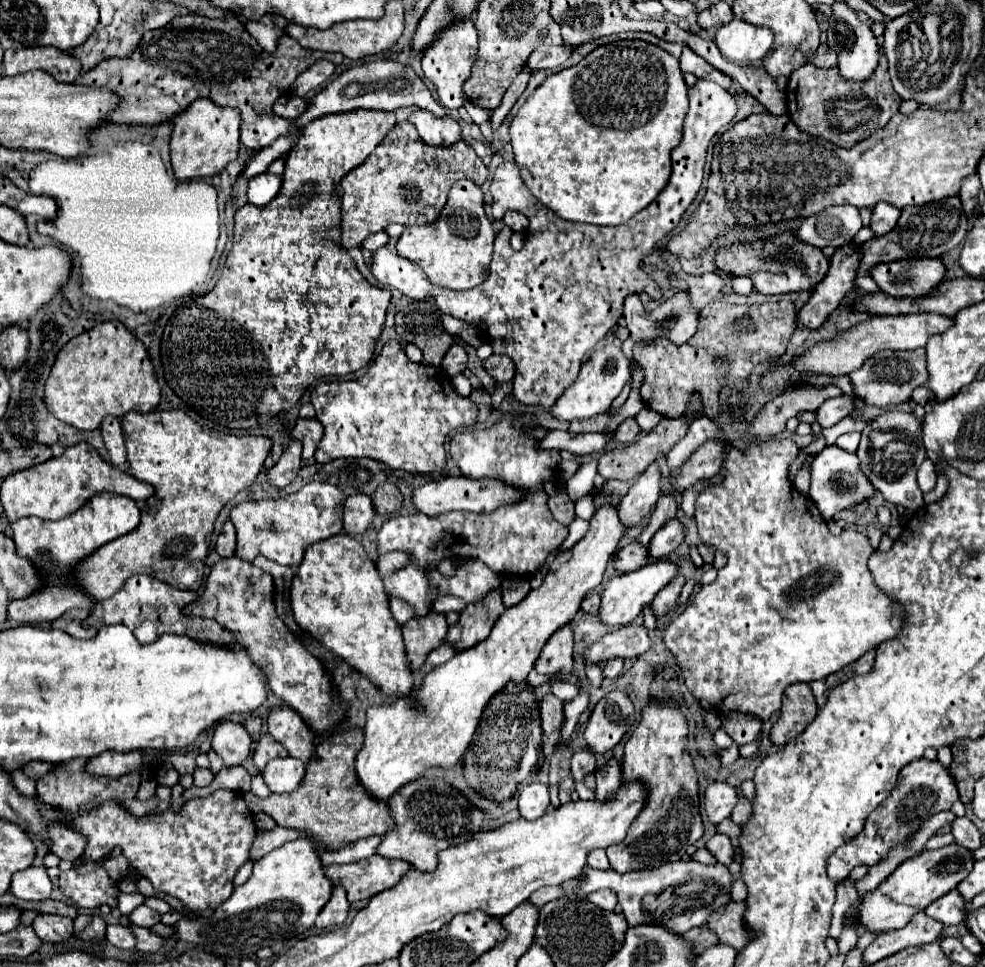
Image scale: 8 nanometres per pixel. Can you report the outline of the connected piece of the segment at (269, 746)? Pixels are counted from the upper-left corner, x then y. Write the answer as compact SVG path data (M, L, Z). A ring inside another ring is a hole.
M268 733L262 735L254 749L254 765L262 771L268 761L282 759L282 757L288 757L288 751L272 735L268 735Z

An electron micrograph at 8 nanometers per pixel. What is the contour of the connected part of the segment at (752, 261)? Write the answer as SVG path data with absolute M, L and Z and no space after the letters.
M794 231L776 233L774 237L756 239L756 241L736 241L726 245L714 255L716 269L730 275L750 277L754 289L764 295L782 295L792 291L814 289L828 271L828 259L818 247L812 247L796 237Z

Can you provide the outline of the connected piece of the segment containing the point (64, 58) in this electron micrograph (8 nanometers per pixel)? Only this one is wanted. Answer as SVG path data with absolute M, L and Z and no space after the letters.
M30 47L4 53L4 75L20 75L28 71L46 71L60 83L74 83L82 65L70 53L56 47Z

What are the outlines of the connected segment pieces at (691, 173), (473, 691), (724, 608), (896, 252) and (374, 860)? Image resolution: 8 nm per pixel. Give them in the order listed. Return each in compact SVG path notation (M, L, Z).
M698 79L694 87L688 89L690 109L684 119L684 137L682 143L672 149L672 177L668 185L662 189L662 193L650 203L646 209L642 209L638 215L634 215L628 223L618 227L600 227L600 225L586 225L586 223L572 223L564 221L558 215L554 215L550 209L540 205L540 201L530 193L530 189L524 185L518 165L514 161L504 161L492 179L492 213L506 213L506 211L518 211L528 217L530 227L526 233L526 245L522 251L512 251L510 247L510 235L512 231L504 227L494 241L494 259L490 263L490 275L484 283L476 285L470 291L454 291L446 287L436 287L428 281L426 273L410 259L400 257L398 253L388 251L386 247L380 247L372 253L370 273L386 287L398 289L402 295L408 295L418 301L434 301L446 315L452 315L456 319L462 319L470 325L476 325L486 337L490 337L490 345L496 355L508 355L516 365L516 377L514 377L514 397L522 401L524 405L536 405L542 409L550 409L554 401L564 393L570 383L574 383L574 377L578 377L580 365L584 355L600 341L604 335L616 327L618 319L624 311L624 299L632 293L648 293L652 299L660 297L660 287L656 281L640 269L642 259L652 251L652 247L666 237L680 221L682 213L688 209L688 205L694 201L704 173L706 163L706 151L716 135L724 125L728 125L736 115L736 99L726 89L722 89L716 83Z
M604 503L590 519L588 533L556 557L538 589L504 611L488 639L434 667L410 695L368 709L366 739L356 755L356 773L376 799L388 799L398 787L420 779L430 767L452 767L464 757L490 699L508 683L526 681L550 635L570 623L582 599L602 583L606 565L624 533L626 525L620 521L616 505Z
M698 419L698 421L692 421L686 437L682 437L668 453L666 461L668 461L668 467L670 469L680 469L688 459L690 455L700 447L704 445L706 441L722 441L724 447L726 447L726 455L724 455L724 463L718 471L718 475L722 477L720 483L710 483L710 479L700 479L698 483L704 485L702 493L698 495L696 499L696 525L698 525L698 533L702 537L704 543L708 543L710 547L722 551L726 557L728 557L728 563L726 567L718 569L718 577L714 583L710 585L702 585L702 589L692 597L692 601L686 605L686 609L682 611L682 615L670 623L670 627L664 631L664 643L666 647L676 655L678 659L678 665L680 665L680 671L682 671L682 677L690 689L690 693L698 699L698 701L708 701L712 707L716 707L718 711L726 713L726 711L744 711L744 713L752 713L756 717L760 717L762 721L766 721L774 711L780 709L780 701L782 701L782 693L788 685L792 683L798 683L798 681L816 681L816 679L824 679L836 671L840 671L842 667L854 663L856 659L860 659L866 651L870 649L876 649L880 643L884 641L890 641L890 639L896 639L904 627L904 607L890 599L884 591L878 591L878 585L874 583L874 577L868 569L868 557L874 553L868 537L854 529L854 527L848 527L842 531L840 537L834 537L828 527L826 527L826 521L824 517L820 515L816 503L794 489L792 481L788 479L788 469L790 469L790 463L798 457L800 449L798 445L790 439L790 437L770 437L766 441L760 441L760 439L748 439L746 443L742 445L732 445L728 439L722 437L722 431L720 427L712 421L712 419Z
M958 197L926 203L920 207L904 207L896 227L882 237L874 237L862 245L862 259L858 265L858 277L868 275L868 271L878 263L890 263L898 259L918 259L918 257L940 257L954 247L958 247L968 233L968 219L962 211Z
M370 855L348 865L324 867L326 875L336 885L342 885L346 889L350 903L370 899L372 895L394 887L408 869L412 869L410 863L404 863L400 859L386 859L380 855Z

